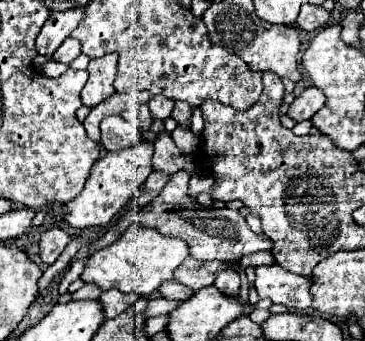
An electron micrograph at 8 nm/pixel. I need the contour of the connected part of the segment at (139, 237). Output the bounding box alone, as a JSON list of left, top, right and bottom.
[81,224,189,296]

